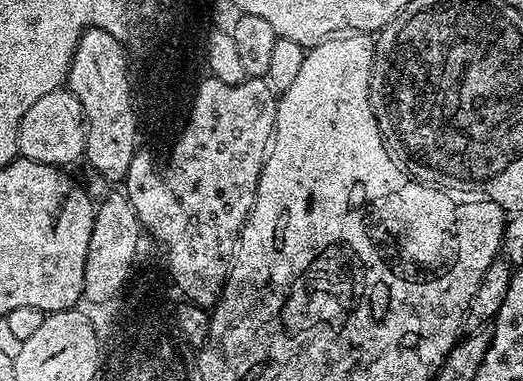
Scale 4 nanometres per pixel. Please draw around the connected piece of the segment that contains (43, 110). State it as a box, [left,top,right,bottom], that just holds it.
[17,88,85,166]

